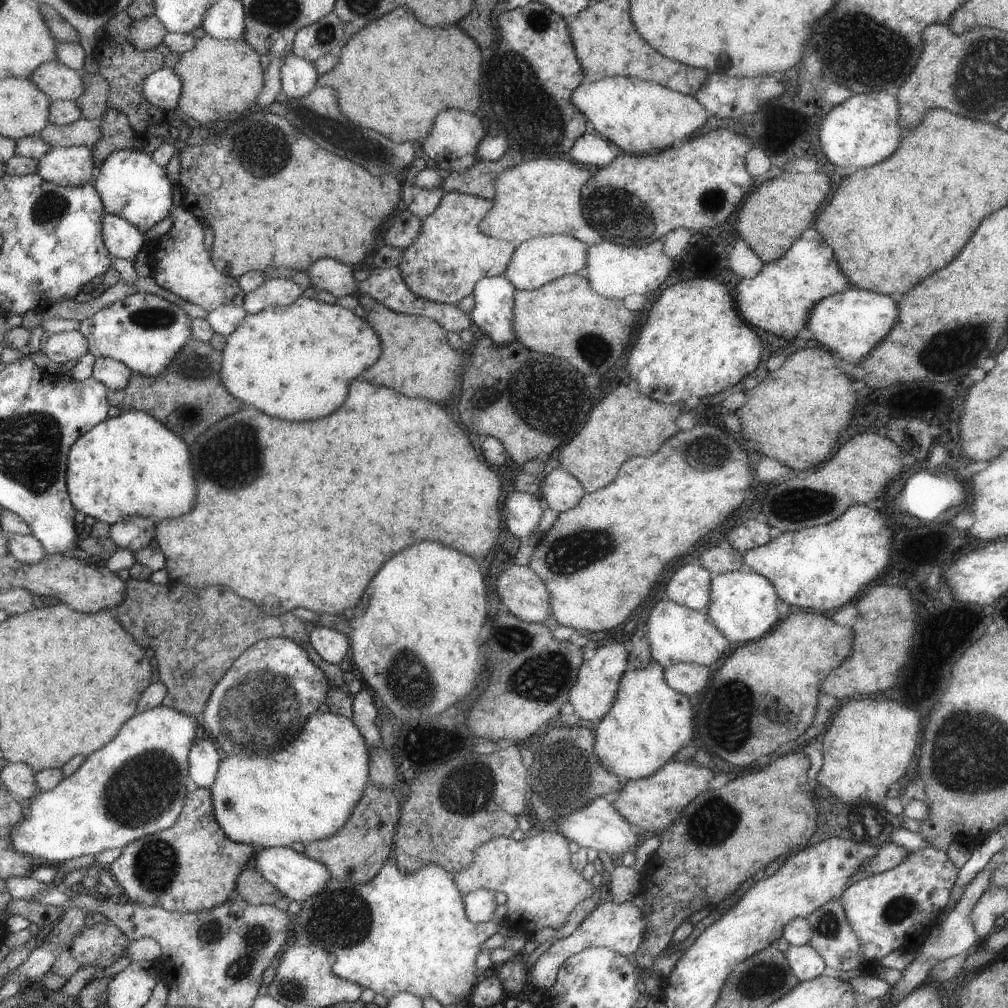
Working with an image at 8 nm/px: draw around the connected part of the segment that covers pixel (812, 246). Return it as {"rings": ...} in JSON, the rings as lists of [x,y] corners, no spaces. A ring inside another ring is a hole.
{"rings":[[[800,239],[779,259],[765,263],[754,278],[738,282],[736,304],[739,304],[740,316],[752,327],[792,340],[806,334],[807,320],[816,303],[848,288],[852,288],[850,281],[838,266],[834,249],[816,240]]]}

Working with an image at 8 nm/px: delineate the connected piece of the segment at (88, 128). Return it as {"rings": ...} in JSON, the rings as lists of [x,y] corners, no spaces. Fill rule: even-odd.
{"rings":[[[86,118],[64,126],[51,122],[41,134],[53,147],[94,147],[104,136],[100,122]]]}

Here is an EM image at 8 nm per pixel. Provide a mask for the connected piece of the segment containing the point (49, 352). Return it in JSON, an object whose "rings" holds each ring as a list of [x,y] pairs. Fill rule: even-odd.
{"rings":[[[80,330],[64,331],[50,336],[43,351],[50,360],[64,364],[73,358],[82,359],[91,352],[91,341]]]}

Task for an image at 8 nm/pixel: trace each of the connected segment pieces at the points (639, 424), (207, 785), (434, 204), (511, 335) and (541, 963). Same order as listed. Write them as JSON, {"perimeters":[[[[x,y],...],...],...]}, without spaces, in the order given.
{"perimeters":[[[[620,386],[606,394],[592,410],[592,416],[588,416],[588,424],[580,430],[580,436],[560,450],[560,460],[555,465],[572,473],[588,493],[593,493],[610,484],[616,478],[616,468],[628,458],[658,452],[678,432],[678,408],[650,398],[628,386]]],[[[208,738],[197,740],[188,757],[190,782],[194,782],[200,789],[211,789],[219,772],[220,758],[222,755],[218,748]]],[[[406,179],[403,202],[405,208],[423,222],[430,214],[434,213],[441,203],[443,195],[442,189],[420,188]]],[[[503,274],[495,277],[484,277],[475,284],[472,295],[475,305],[471,311],[471,319],[479,326],[481,334],[488,334],[493,344],[517,344],[515,331],[515,296],[518,289]]],[[[637,901],[615,903],[606,902],[599,905],[580,923],[580,926],[567,937],[554,941],[530,968],[529,983],[538,988],[550,988],[554,986],[558,978],[559,968],[575,955],[590,947],[606,947],[633,957],[639,950],[640,943],[646,938],[647,918],[643,915],[641,905]]]]}

